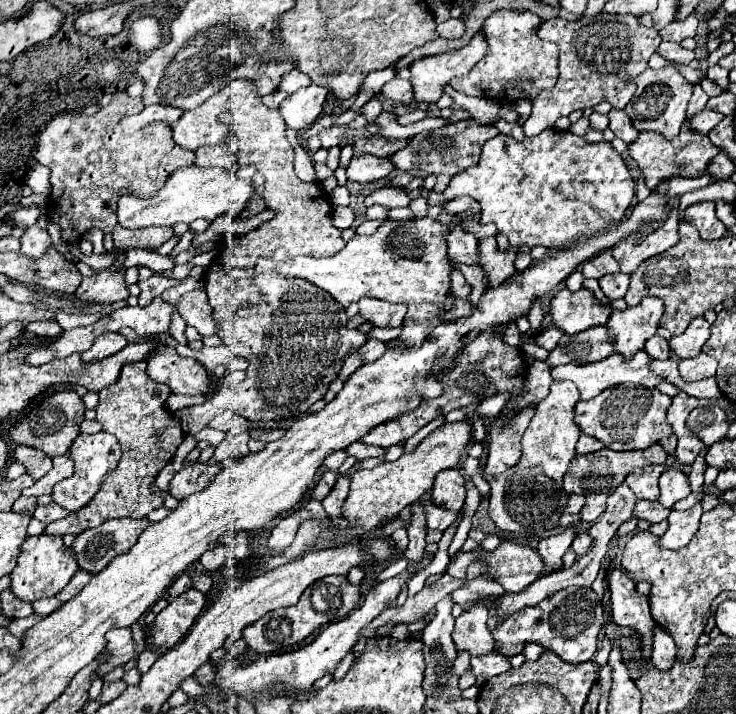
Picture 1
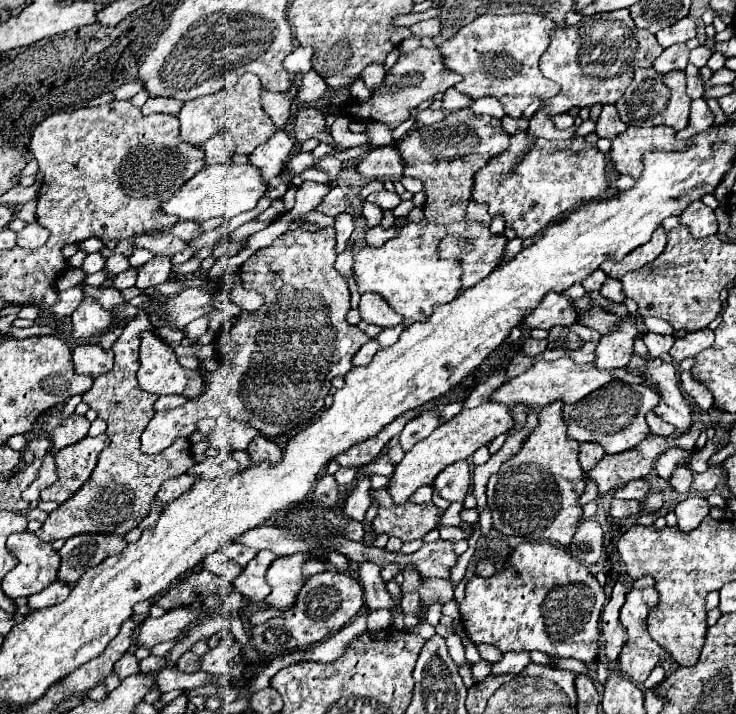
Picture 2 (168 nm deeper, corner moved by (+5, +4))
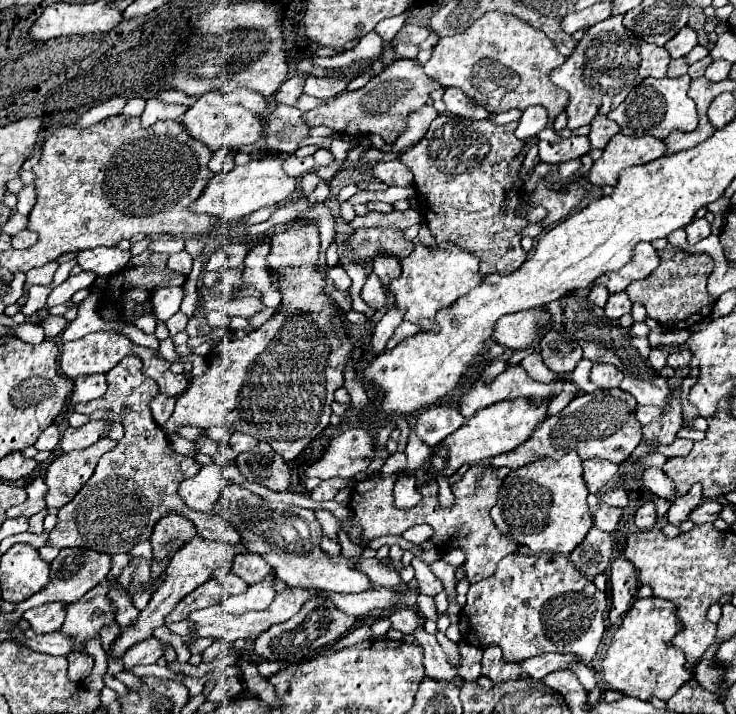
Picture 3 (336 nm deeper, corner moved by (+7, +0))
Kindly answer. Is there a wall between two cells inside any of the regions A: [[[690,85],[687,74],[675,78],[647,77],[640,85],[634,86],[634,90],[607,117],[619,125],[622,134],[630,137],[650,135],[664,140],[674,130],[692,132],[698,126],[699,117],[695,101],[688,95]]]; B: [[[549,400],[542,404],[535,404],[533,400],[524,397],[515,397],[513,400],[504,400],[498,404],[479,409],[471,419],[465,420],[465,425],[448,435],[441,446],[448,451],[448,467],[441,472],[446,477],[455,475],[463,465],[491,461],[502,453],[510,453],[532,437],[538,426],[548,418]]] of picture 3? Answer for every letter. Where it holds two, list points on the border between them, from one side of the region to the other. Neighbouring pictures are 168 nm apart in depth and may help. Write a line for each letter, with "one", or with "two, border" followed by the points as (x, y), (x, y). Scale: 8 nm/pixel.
A: one
B: one

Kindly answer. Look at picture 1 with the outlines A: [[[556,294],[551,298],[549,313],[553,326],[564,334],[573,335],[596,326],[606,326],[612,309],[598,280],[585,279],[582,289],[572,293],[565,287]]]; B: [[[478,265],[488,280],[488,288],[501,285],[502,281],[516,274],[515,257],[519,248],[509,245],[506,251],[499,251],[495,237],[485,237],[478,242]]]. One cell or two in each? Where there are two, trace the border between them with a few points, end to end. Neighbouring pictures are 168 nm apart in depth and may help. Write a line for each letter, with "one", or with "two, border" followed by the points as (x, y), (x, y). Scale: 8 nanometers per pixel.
A: two, border (582, 288), (586, 288), (603, 304), (609, 306)
B: one

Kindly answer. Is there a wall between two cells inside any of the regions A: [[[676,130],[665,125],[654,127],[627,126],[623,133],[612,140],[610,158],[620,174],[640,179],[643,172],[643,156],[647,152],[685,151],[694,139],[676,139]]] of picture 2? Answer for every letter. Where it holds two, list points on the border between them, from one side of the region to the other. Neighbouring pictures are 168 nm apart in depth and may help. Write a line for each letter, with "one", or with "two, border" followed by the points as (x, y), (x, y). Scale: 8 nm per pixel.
A: one

